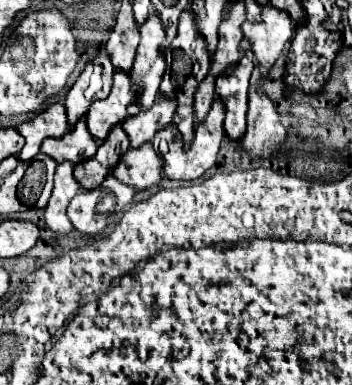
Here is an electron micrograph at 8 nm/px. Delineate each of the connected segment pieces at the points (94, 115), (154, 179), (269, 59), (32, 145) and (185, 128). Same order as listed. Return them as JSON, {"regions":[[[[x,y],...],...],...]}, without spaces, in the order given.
{"regions":[[[[116,71],[114,77],[114,85],[112,91],[106,99],[94,101],[92,109],[86,115],[88,121],[88,131],[104,141],[104,135],[108,135],[108,131],[112,129],[112,125],[122,123],[124,117],[136,115],[140,111],[140,105],[136,103],[136,91],[134,91],[134,83],[130,79],[128,71]]],[[[152,143],[130,147],[114,169],[116,177],[134,189],[156,187],[162,181],[162,157],[158,157]]],[[[248,1],[248,17],[242,25],[242,33],[244,39],[240,49],[252,49],[258,59],[260,73],[266,77],[280,51],[292,39],[294,21],[286,11],[276,9],[270,3],[258,5],[258,1]]],[[[62,103],[48,105],[44,111],[36,113],[34,119],[22,123],[18,131],[26,139],[26,145],[20,151],[20,159],[28,161],[40,151],[40,145],[46,137],[60,137],[68,131],[68,117],[64,105]]],[[[174,115],[174,123],[182,135],[184,149],[192,143],[192,133],[194,133],[194,115]]]]}

